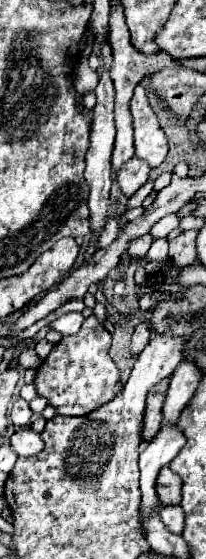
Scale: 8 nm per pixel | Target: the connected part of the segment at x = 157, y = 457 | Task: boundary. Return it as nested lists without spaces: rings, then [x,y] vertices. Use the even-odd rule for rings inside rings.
[[[162,422],[158,434],[152,438],[152,442],[144,448],[140,454],[140,490],[142,490],[142,504],[140,504],[140,516],[148,516],[156,512],[158,494],[154,488],[154,480],[158,476],[158,470],[174,460],[174,456],[184,446],[186,438],[176,422]]]

